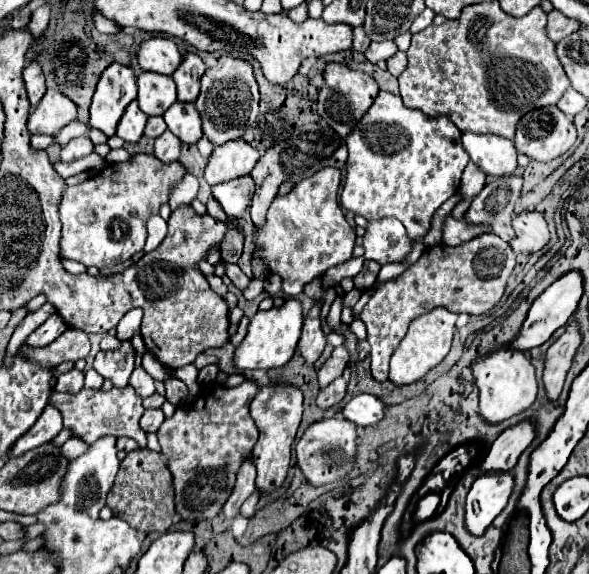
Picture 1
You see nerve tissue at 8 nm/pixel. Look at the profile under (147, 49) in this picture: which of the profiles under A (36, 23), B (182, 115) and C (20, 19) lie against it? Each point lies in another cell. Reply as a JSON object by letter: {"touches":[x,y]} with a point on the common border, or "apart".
{"A":"apart","B":"apart","C":"apart"}

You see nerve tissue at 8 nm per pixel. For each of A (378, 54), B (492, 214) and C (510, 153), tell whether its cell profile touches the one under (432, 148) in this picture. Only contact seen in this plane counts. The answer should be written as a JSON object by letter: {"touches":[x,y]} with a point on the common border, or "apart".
{"A":"apart","B":"apart","C":{"touches":[464,148]}}

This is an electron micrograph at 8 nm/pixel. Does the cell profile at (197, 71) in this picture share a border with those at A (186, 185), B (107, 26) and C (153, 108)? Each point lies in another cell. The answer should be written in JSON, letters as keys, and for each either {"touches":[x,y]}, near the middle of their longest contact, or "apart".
{"A":"apart","B":"apart","C":{"touches":[175,86]}}

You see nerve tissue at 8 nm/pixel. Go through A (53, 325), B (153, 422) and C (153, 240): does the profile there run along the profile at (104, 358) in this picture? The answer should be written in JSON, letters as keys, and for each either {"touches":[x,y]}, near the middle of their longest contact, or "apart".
{"A":"apart","B":"apart","C":"apart"}

